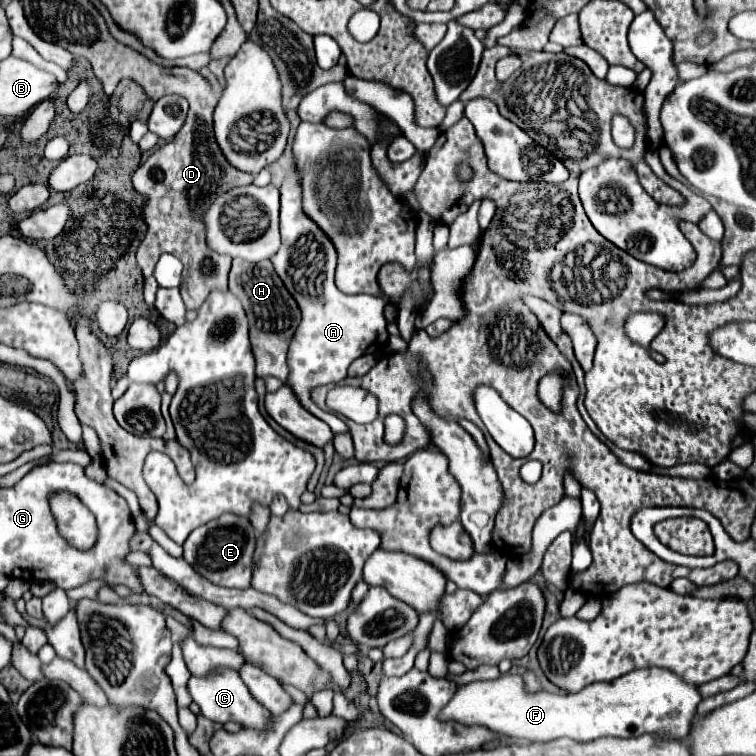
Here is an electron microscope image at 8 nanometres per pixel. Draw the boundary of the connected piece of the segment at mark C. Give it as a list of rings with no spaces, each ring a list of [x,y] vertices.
[[[219,667],[213,669],[211,673],[203,675],[203,677],[191,677],[187,683],[187,689],[193,697],[193,701],[201,707],[201,713],[215,721],[215,723],[227,723],[227,721],[239,721],[243,723],[243,727],[253,727],[253,729],[263,729],[263,725],[269,721],[271,713],[267,709],[263,709],[263,705],[259,705],[251,693],[247,691],[247,685],[241,681],[239,673],[235,669],[227,669],[227,667]]]

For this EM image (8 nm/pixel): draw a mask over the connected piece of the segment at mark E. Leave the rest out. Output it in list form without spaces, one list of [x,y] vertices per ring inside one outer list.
[[[223,513],[221,517],[209,521],[203,527],[191,531],[183,543],[183,559],[205,579],[221,587],[251,587],[253,573],[253,551],[255,551],[257,533],[247,517],[235,513]]]

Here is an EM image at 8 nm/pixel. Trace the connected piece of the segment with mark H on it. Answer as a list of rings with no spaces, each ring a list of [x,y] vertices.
[[[233,259],[233,267],[229,273],[229,289],[241,299],[249,317],[249,335],[257,363],[257,377],[273,375],[285,383],[289,377],[287,349],[291,343],[291,335],[295,335],[295,329],[301,321],[299,305],[295,303],[295,299],[291,299],[291,293],[283,285],[281,277],[275,273],[271,261],[249,263],[243,259]]]

